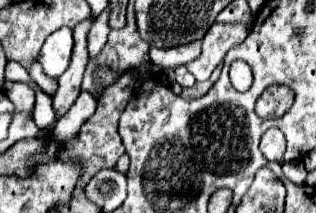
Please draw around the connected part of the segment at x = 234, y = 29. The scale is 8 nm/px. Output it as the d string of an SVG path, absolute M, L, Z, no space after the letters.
M215 22L207 30L207 34L203 36L201 56L185 65L188 72L191 72L199 82L207 80L211 76L211 72L223 62L225 54L247 38L249 28L251 26L247 26L247 24L221 24L221 22Z

